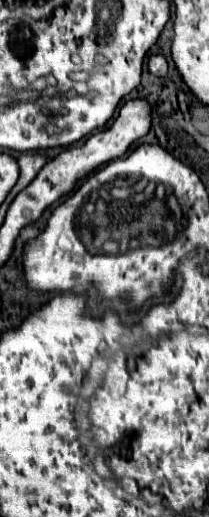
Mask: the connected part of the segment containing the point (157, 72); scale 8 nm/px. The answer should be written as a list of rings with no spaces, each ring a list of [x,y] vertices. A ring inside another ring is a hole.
[[[152,54],[152,56],[148,58],[148,70],[150,70],[150,74],[154,74],[154,76],[166,76],[166,72],[168,72],[168,62],[166,62],[166,58],[160,56],[160,54]]]

